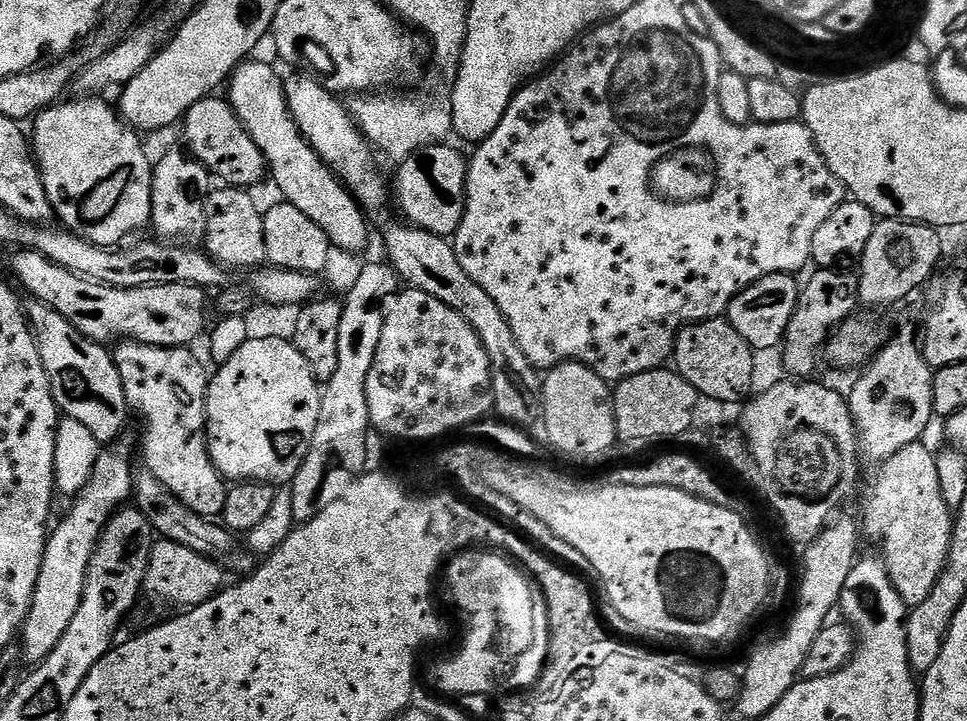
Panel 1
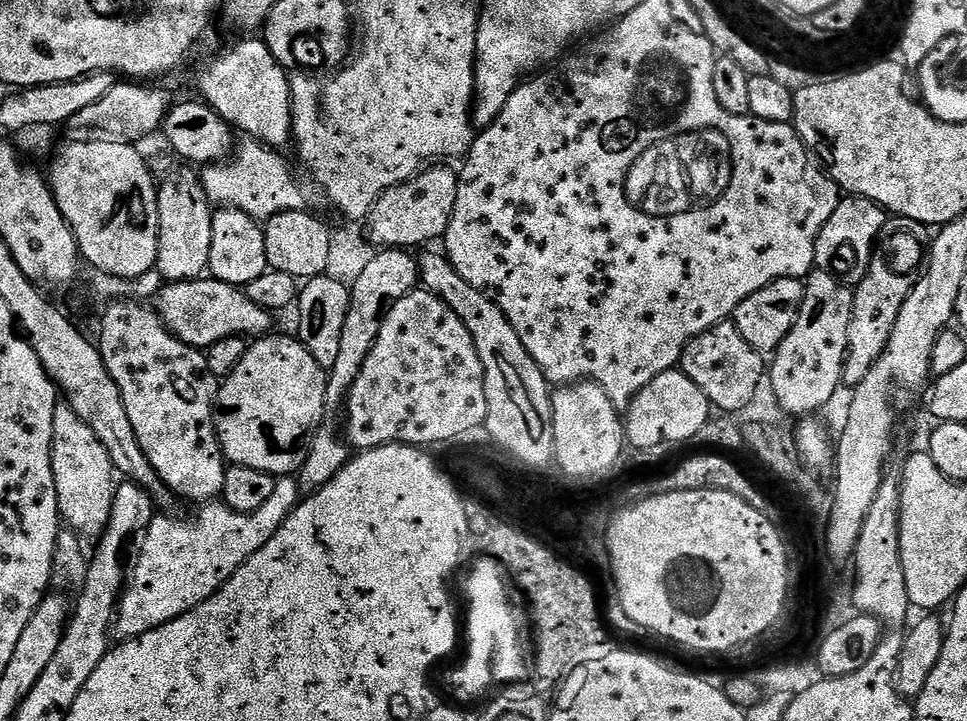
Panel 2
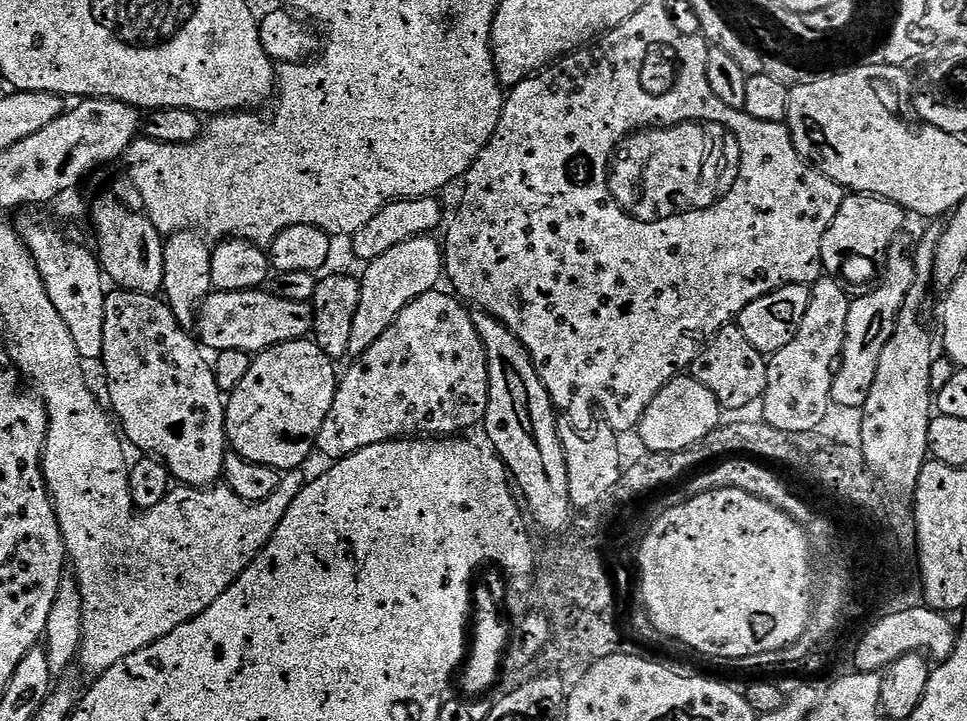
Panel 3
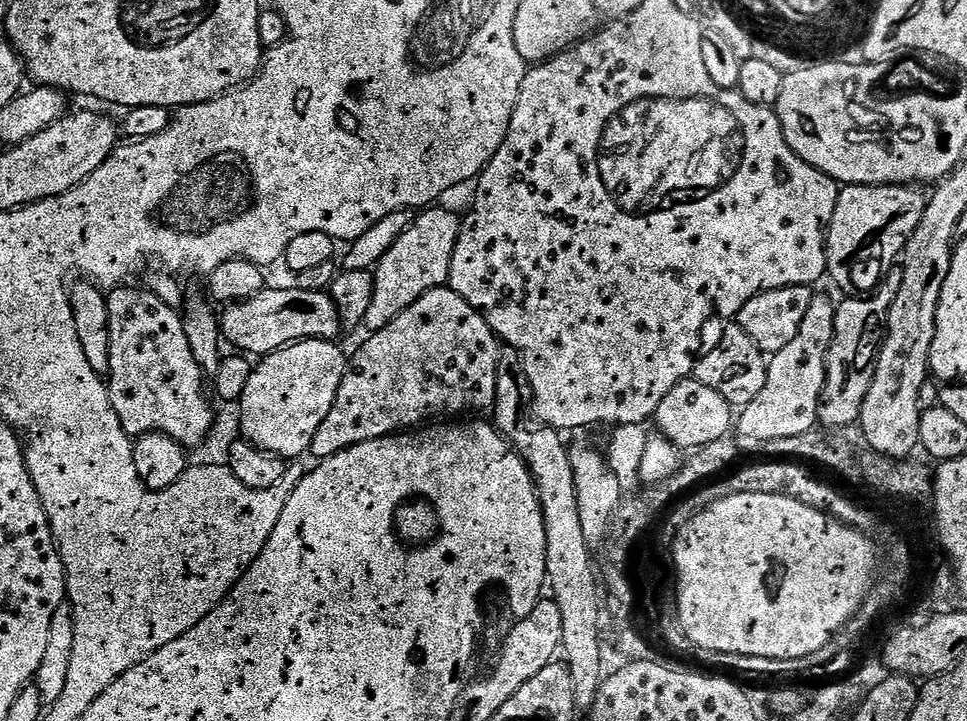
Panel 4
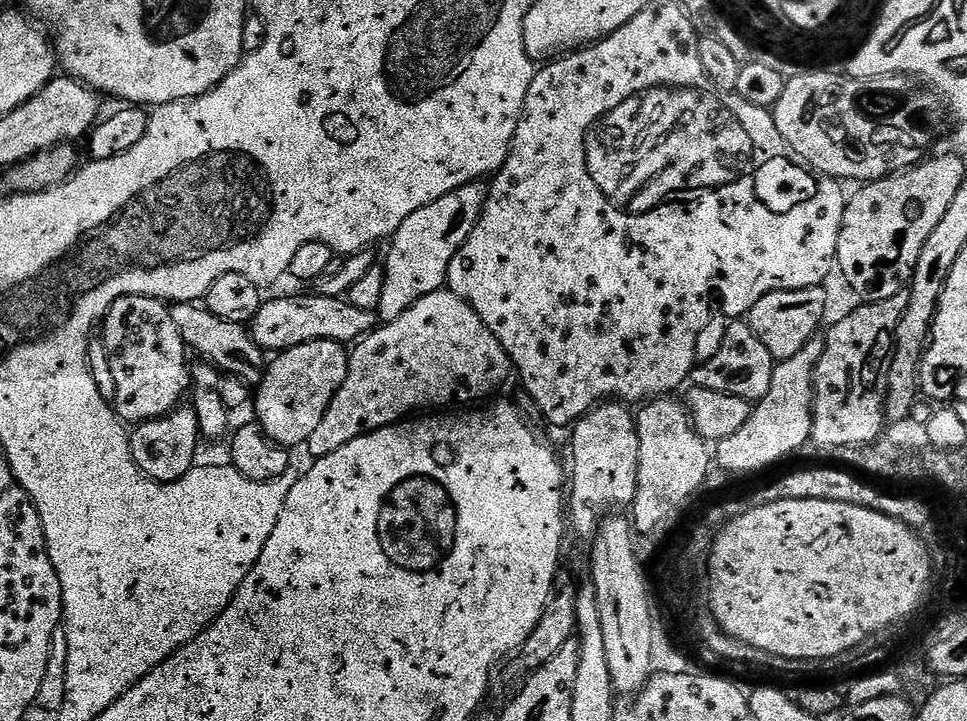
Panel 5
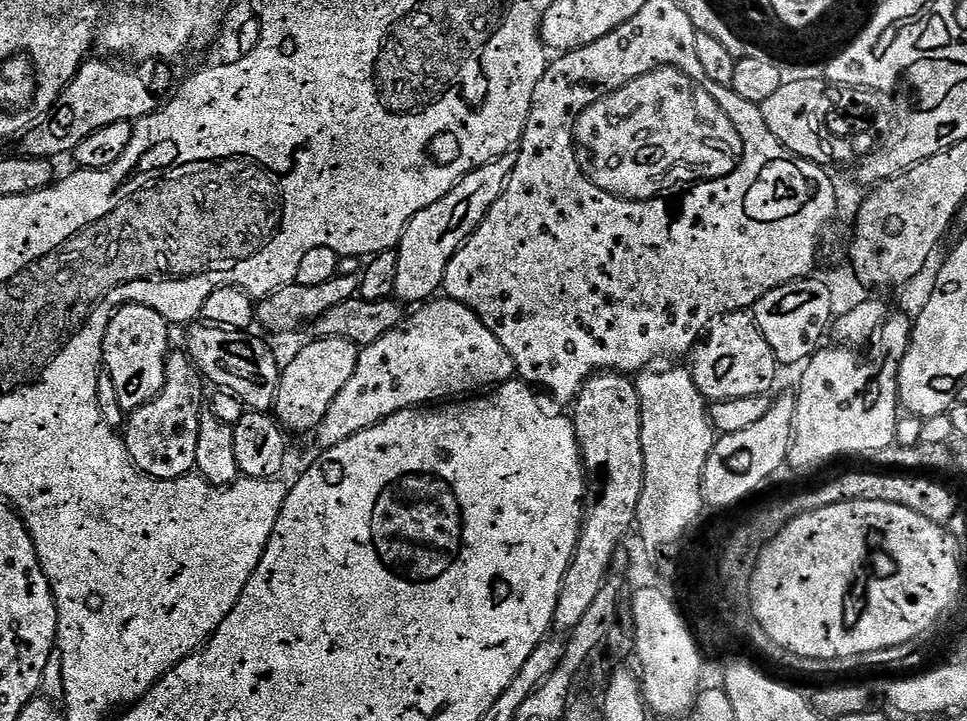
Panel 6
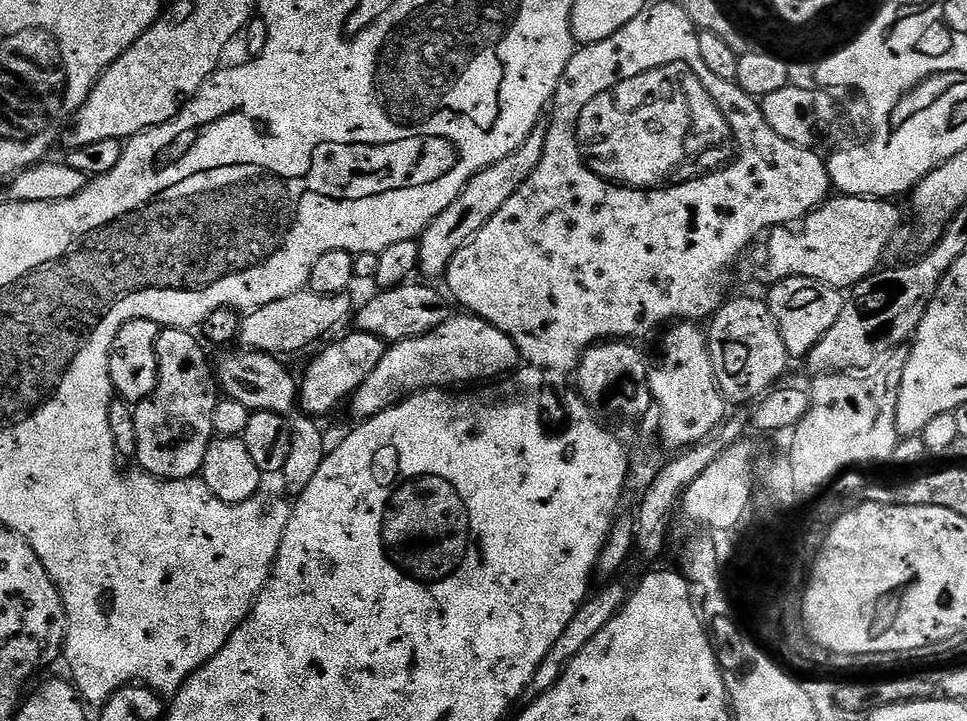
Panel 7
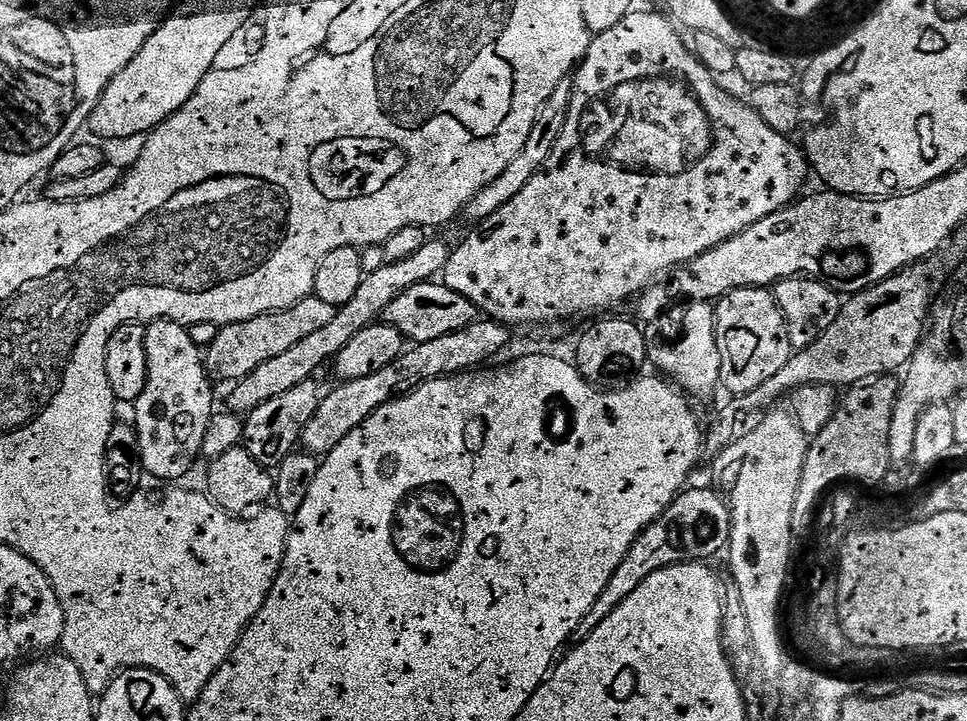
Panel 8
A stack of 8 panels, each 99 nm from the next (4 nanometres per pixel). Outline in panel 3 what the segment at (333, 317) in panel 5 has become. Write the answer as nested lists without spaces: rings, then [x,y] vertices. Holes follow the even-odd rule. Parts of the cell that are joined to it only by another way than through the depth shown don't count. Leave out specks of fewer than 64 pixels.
[[[213,290],[202,302],[195,331],[205,349],[213,353],[242,350],[259,354],[282,342],[305,339],[312,330],[311,303],[278,298],[271,290],[217,292]]]

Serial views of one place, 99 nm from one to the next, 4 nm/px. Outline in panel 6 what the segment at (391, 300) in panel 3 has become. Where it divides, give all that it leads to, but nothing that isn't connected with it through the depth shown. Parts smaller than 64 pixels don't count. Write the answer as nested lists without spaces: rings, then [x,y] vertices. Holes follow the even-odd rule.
[[[512,154],[491,160],[486,166],[478,166],[478,170],[461,178],[454,190],[446,194],[446,198],[414,214],[395,249],[398,258],[397,301],[405,305],[420,306],[431,301],[441,291],[450,258],[454,258],[456,251],[476,233],[480,223],[488,217],[490,206],[494,206],[494,202],[502,198],[515,166],[516,158]]]

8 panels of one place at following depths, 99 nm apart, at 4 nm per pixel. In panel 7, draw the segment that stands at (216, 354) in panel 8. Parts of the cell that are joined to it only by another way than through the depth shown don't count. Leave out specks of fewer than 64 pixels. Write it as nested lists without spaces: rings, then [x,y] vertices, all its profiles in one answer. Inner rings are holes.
[[[311,290],[295,292],[281,300],[270,302],[261,308],[253,308],[240,321],[239,343],[249,352],[300,352],[315,340],[332,332],[354,312],[351,295],[320,296]],[[248,316],[248,317],[247,317]]]

